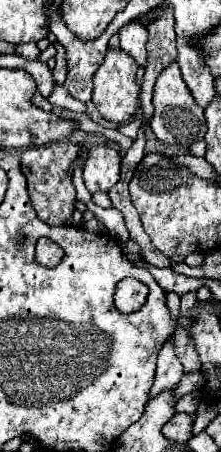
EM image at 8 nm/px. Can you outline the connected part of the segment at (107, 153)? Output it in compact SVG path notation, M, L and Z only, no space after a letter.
M96 146L84 164L84 184L90 194L110 192L120 178L120 152L112 146Z

